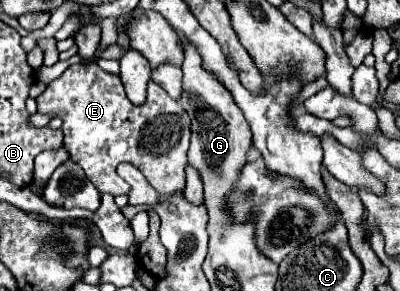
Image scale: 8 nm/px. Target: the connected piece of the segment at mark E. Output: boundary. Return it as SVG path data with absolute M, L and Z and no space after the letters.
M96 63L88 67L70 65L36 101L38 113L56 113L64 121L64 147L70 151L70 159L86 171L86 177L100 193L124 195L128 191L128 183L116 173L118 163L132 163L140 169L152 189L160 195L172 195L184 189L190 117L180 103L166 95L154 81L148 85L146 103L136 107L126 97L124 85L116 75L102 71Z

